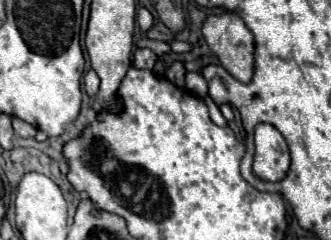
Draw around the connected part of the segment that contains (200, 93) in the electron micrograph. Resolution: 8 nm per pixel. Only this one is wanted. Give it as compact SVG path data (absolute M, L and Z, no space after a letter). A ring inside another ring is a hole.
M194 71L186 73L186 89L190 89L200 99L204 99L208 95L208 85L206 85L204 77L200 73L194 73Z

